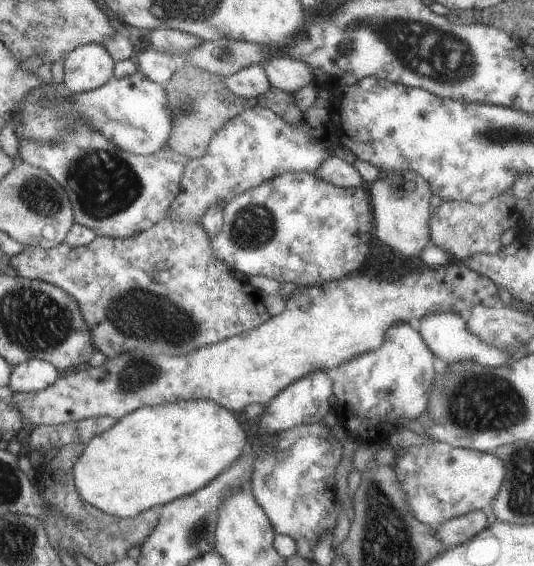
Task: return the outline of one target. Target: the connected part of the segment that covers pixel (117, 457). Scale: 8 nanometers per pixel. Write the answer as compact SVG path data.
M193 400L178 401L175 404L165 403L163 405L140 407L133 410L130 414L117 420L111 428L105 430L102 434L92 437L87 443L83 444L83 451L80 452L71 470L72 484L80 500L103 513L125 519L135 517L145 510L152 509L153 506L163 506L175 498L180 498L206 486L211 480L214 480L219 474L222 474L232 462L235 461L243 446L245 446L245 434L234 418L235 414L227 411L210 401Z

